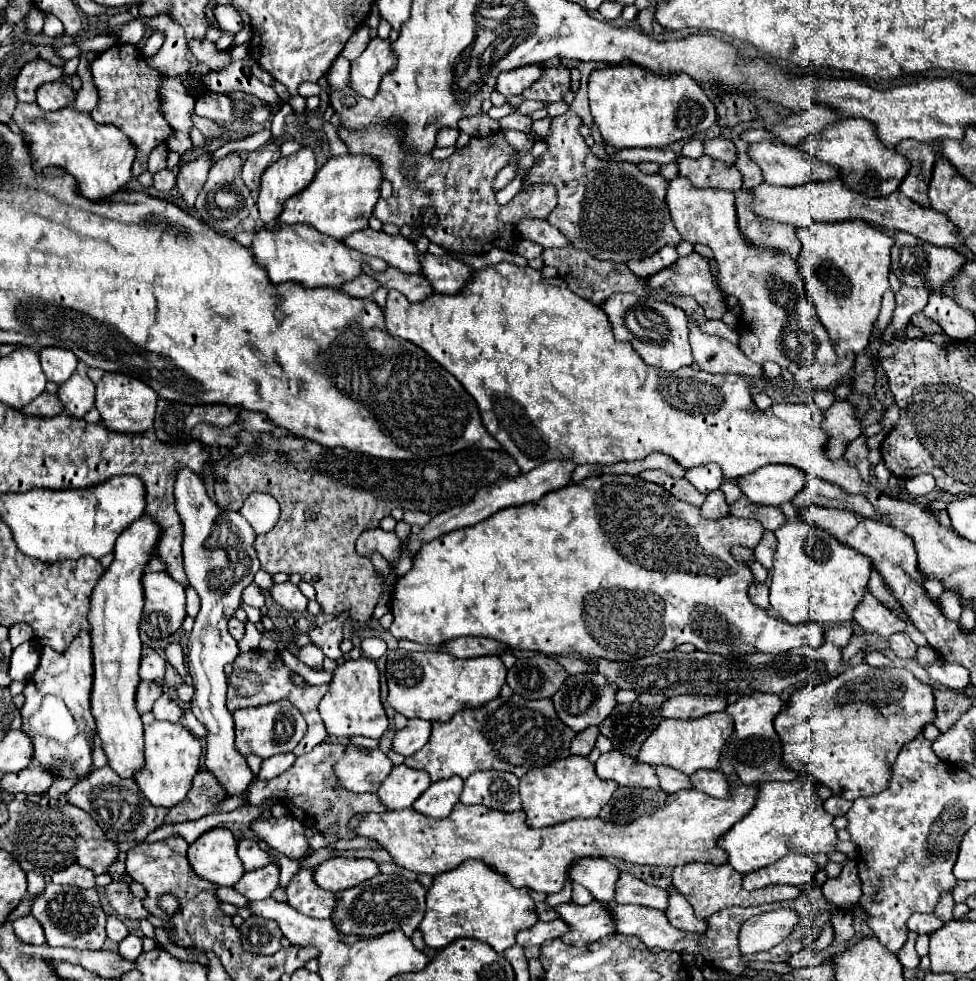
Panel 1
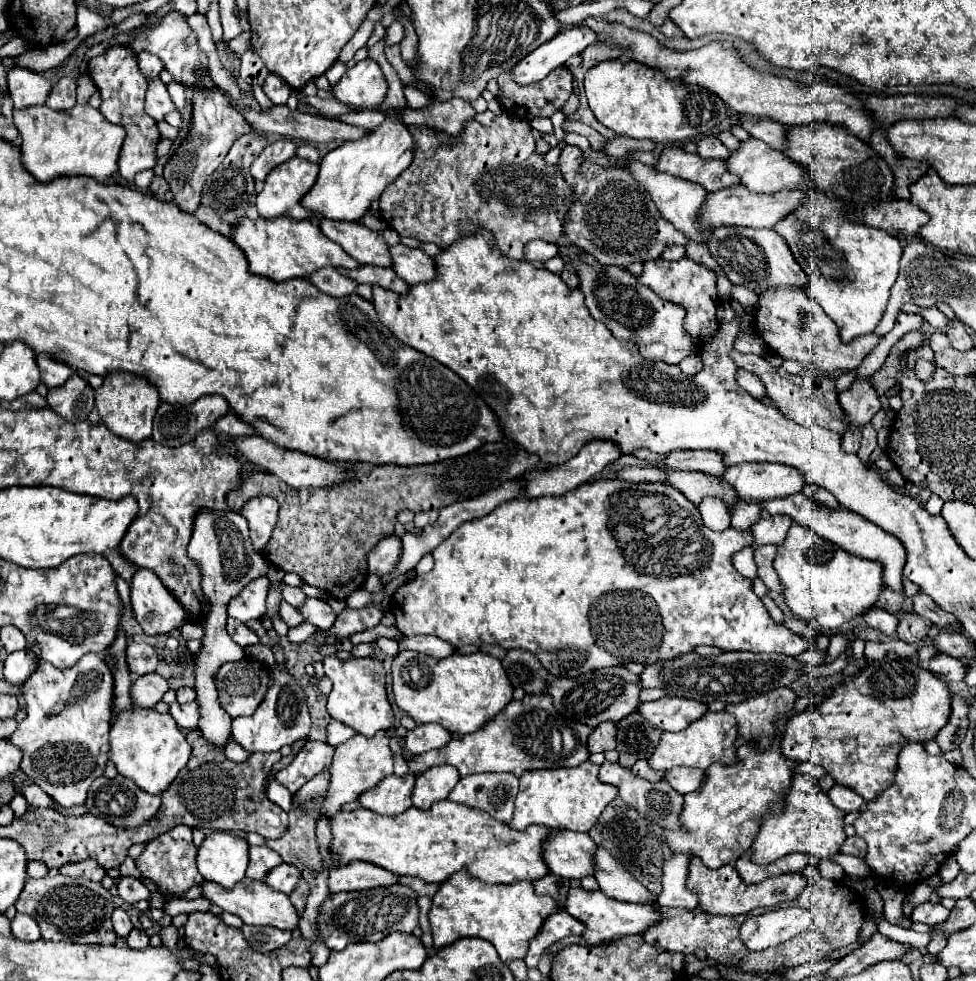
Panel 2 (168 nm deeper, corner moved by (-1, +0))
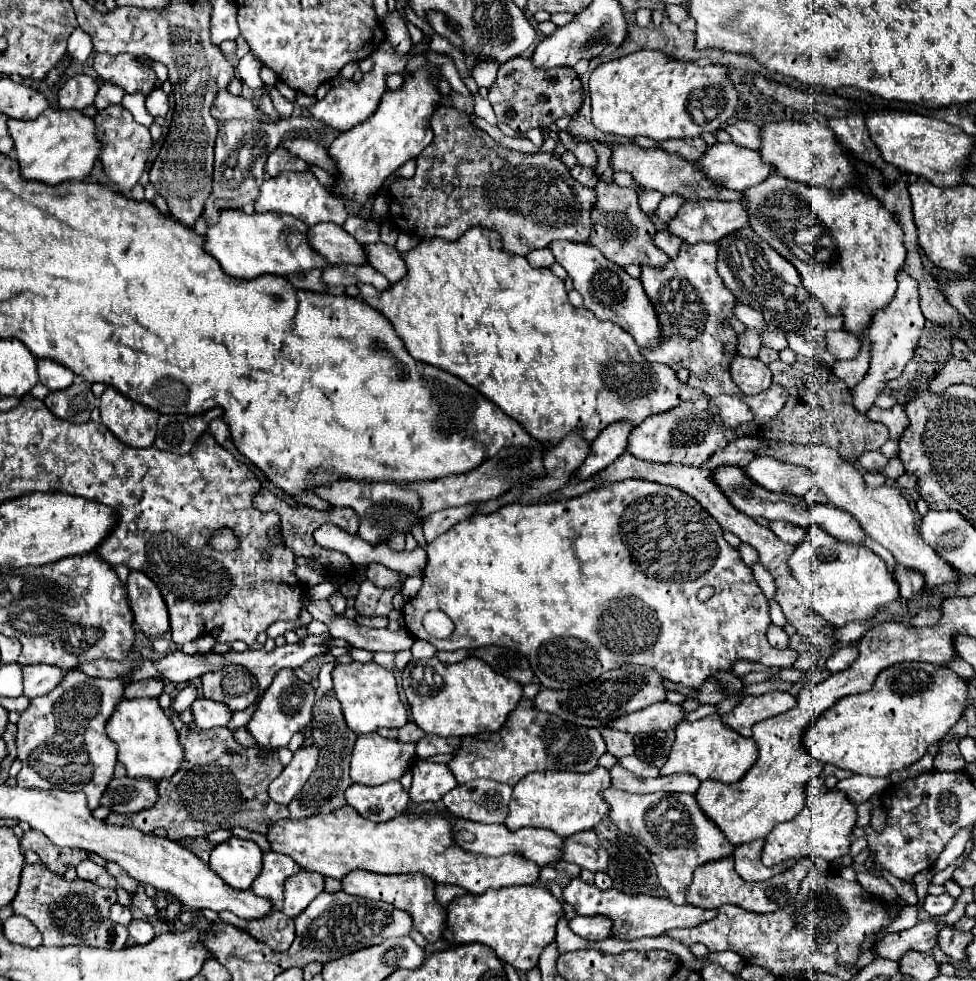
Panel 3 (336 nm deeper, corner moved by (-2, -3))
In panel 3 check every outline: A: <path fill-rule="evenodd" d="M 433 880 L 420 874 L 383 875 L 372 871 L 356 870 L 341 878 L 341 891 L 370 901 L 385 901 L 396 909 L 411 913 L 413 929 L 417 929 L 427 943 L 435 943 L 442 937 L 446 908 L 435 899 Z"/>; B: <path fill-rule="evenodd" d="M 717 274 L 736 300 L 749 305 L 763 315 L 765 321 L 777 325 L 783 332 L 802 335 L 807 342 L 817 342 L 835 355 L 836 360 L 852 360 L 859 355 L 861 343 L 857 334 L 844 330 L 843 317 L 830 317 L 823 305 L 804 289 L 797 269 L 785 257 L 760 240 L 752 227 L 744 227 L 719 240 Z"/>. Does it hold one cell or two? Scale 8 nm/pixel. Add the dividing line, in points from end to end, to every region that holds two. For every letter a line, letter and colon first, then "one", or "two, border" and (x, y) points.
A: one
B: two, border (843, 329), (828, 331), (823, 336), (824, 347)

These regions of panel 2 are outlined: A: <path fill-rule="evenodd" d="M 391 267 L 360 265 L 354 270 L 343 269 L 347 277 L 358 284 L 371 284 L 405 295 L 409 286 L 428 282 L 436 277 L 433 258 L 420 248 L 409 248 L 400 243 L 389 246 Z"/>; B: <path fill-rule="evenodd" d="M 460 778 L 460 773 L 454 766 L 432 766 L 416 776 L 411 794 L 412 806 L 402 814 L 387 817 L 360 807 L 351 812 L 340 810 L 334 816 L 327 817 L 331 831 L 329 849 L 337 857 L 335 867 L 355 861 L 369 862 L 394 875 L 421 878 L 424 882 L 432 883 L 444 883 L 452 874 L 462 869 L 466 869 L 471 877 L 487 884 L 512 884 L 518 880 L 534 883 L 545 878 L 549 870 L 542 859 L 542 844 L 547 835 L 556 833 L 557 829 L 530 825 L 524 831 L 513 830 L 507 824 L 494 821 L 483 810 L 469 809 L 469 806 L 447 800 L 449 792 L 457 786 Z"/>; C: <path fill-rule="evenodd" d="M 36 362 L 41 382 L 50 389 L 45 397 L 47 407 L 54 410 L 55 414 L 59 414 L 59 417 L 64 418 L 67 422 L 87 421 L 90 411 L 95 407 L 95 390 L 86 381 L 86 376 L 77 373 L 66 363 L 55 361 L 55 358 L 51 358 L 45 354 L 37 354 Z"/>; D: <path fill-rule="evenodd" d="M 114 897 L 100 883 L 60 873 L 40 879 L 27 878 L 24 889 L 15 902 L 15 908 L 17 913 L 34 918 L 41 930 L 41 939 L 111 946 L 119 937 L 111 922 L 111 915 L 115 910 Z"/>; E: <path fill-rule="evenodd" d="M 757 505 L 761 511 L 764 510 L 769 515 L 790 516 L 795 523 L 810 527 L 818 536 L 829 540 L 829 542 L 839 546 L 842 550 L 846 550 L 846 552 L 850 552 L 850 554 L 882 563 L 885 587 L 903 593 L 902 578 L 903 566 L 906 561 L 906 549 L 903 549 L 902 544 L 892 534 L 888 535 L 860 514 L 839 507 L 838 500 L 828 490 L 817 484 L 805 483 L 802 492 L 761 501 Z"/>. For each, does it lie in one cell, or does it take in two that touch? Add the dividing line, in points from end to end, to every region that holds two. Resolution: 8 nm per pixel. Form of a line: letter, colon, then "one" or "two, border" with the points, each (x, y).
A: two, border (391, 267), (399, 277), (409, 285)
B: two, border (446, 799), (434, 801), (425, 809), (412, 805)
C: two, border (76, 372), (63, 384), (50, 389)
D: one
E: two, border (802, 491), (810, 499), (829, 507), (838, 507)

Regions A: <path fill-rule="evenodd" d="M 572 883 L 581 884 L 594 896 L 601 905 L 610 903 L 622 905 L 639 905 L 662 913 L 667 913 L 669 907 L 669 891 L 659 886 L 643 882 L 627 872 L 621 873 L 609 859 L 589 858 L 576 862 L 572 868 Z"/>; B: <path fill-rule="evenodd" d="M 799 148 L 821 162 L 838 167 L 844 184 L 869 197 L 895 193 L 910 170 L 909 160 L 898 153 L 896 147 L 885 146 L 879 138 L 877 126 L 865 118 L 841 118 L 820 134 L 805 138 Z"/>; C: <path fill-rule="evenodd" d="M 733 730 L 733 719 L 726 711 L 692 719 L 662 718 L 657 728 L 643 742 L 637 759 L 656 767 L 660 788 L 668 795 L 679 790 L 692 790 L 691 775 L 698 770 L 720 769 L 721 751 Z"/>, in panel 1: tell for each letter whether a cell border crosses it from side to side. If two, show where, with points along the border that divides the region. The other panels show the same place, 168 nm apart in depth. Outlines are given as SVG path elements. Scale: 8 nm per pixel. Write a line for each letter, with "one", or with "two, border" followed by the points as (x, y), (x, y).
A: two, border (622, 873), (615, 886), (614, 902)
B: one
C: two, border (656, 767), (661, 764), (669, 765), (682, 771), (689, 777)

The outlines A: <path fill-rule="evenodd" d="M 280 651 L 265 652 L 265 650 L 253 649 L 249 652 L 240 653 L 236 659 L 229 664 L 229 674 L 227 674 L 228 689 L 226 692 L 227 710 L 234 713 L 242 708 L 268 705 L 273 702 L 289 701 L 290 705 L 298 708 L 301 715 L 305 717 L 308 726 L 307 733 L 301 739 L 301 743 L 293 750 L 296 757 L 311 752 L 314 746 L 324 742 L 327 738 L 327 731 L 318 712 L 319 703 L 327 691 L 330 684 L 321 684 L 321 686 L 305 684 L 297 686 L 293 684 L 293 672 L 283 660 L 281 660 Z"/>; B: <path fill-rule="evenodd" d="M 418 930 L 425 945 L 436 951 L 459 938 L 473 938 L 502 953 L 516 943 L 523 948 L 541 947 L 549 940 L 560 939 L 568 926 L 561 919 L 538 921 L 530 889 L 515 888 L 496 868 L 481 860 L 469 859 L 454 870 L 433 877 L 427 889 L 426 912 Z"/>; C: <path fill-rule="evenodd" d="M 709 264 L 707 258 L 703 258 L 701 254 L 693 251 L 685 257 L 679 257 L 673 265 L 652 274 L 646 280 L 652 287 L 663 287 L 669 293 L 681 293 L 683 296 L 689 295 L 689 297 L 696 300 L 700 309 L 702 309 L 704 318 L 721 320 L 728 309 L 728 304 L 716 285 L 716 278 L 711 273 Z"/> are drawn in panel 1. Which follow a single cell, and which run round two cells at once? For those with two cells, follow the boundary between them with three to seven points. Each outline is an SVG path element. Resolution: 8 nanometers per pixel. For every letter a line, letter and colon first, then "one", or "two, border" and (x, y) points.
A: one
B: two, border (537, 922), (522, 929), (515, 936), (516, 942)
C: one

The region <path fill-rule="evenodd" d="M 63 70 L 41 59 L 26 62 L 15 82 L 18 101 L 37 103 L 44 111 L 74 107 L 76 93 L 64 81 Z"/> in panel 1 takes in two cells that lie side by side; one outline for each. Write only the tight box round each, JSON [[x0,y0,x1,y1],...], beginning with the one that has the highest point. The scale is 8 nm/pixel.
[[15,59,64,103],[36,78,76,111]]

